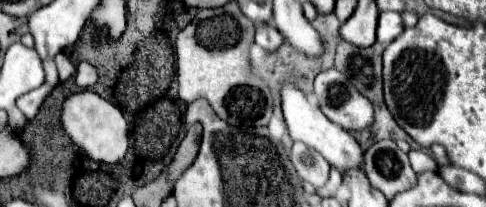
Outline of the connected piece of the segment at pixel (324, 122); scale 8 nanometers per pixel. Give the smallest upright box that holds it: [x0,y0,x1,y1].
[280,82,362,172]

